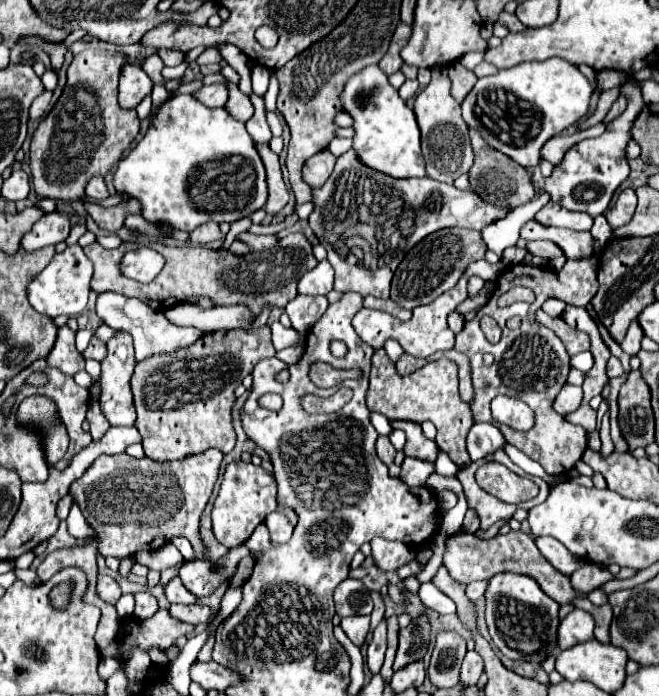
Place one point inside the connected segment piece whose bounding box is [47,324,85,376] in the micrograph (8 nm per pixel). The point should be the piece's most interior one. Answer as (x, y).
(65, 356)

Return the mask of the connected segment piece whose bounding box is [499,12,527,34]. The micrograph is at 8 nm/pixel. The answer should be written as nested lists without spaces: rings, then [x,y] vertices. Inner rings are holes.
[[[501,12],[499,22],[501,22],[501,24],[505,24],[509,32],[513,32],[513,34],[515,34],[515,32],[525,32],[525,30],[527,30],[527,26],[525,26],[525,24],[521,24],[521,22],[519,22],[519,18],[517,18],[515,14],[509,14],[509,12]]]

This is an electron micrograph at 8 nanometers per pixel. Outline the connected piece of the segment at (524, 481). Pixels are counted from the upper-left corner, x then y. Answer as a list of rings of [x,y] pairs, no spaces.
[[[499,462],[483,464],[476,472],[476,481],[483,490],[497,492],[497,498],[503,502],[525,502],[537,496],[538,486],[535,486],[529,478],[515,476],[507,466]]]

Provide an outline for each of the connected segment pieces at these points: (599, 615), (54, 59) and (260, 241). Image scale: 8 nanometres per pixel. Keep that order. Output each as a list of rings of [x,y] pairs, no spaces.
[[[583,598],[573,600],[573,604],[575,604],[577,608],[587,610],[587,612],[595,618],[597,640],[603,642],[603,644],[609,644],[609,624],[611,624],[611,616],[613,616],[611,606],[609,606],[609,604],[605,604],[605,606],[595,606],[595,604],[591,604],[589,600],[583,600]]]
[[[43,44],[43,50],[45,52],[49,52],[49,56],[51,56],[51,70],[57,74],[59,72],[59,68],[61,68],[61,64],[63,64],[63,56],[65,56],[65,46],[59,46],[59,44],[53,44],[53,46],[47,46],[47,44]]]
[[[243,232],[237,238],[247,242],[253,250],[267,250],[267,248],[273,248],[277,244],[277,236],[257,236],[257,234],[251,234],[251,232]]]

